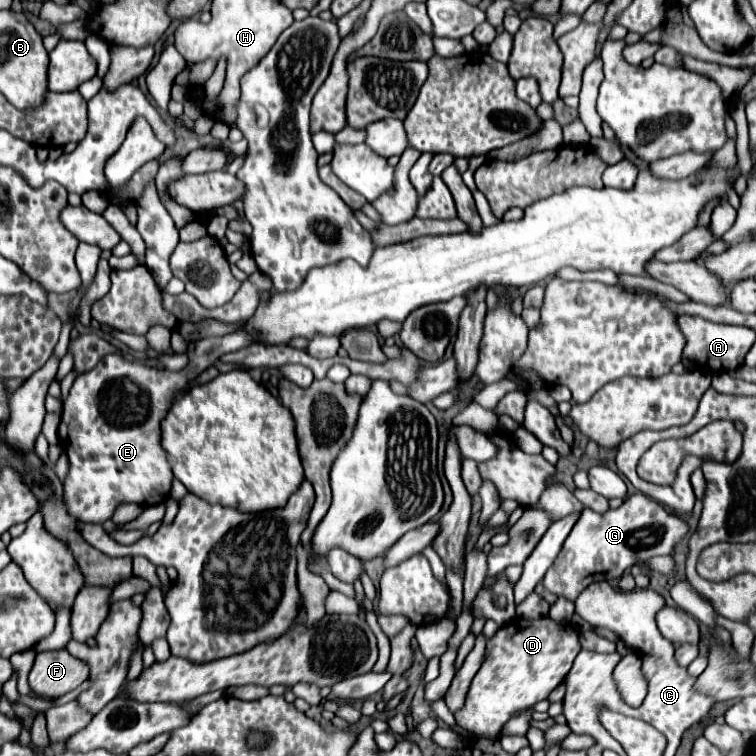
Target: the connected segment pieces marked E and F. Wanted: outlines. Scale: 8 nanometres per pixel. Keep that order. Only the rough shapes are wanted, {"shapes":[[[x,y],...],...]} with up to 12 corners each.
{"shapes":[[[260,335],[190,343],[178,373],[108,353],[58,429],[68,513],[102,525],[170,495],[170,399]],[[66,649],[38,653],[28,673],[38,697],[56,699],[88,677]]]}

